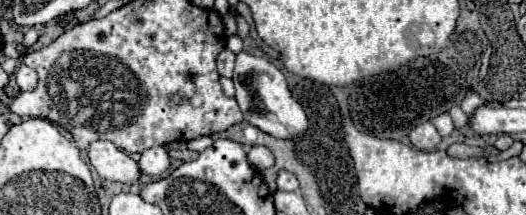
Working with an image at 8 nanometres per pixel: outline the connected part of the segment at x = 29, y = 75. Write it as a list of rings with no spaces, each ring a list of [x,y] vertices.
[[[18,69],[16,79],[18,79],[18,87],[20,87],[22,91],[30,91],[30,89],[34,89],[36,83],[38,83],[38,77],[36,77],[36,71],[34,71],[34,69]]]

